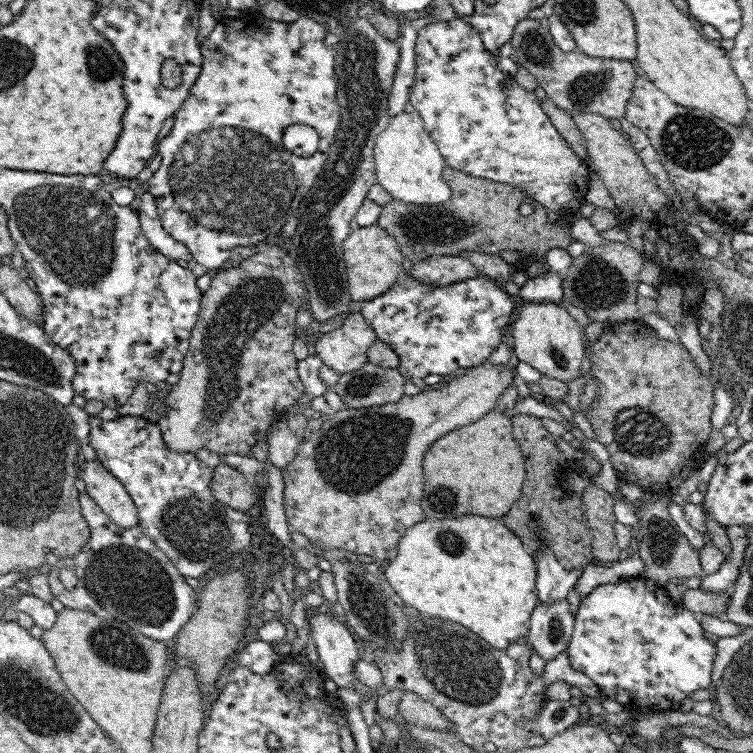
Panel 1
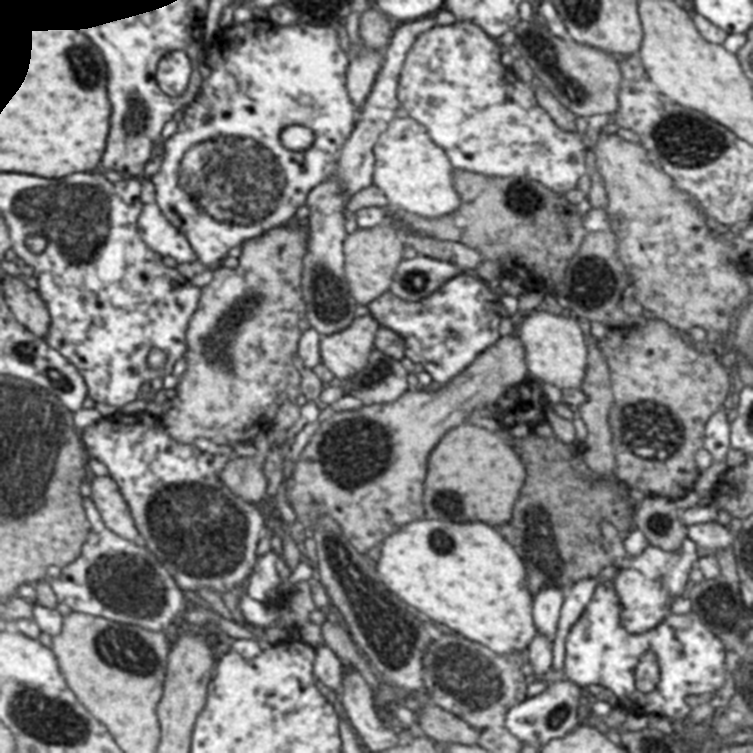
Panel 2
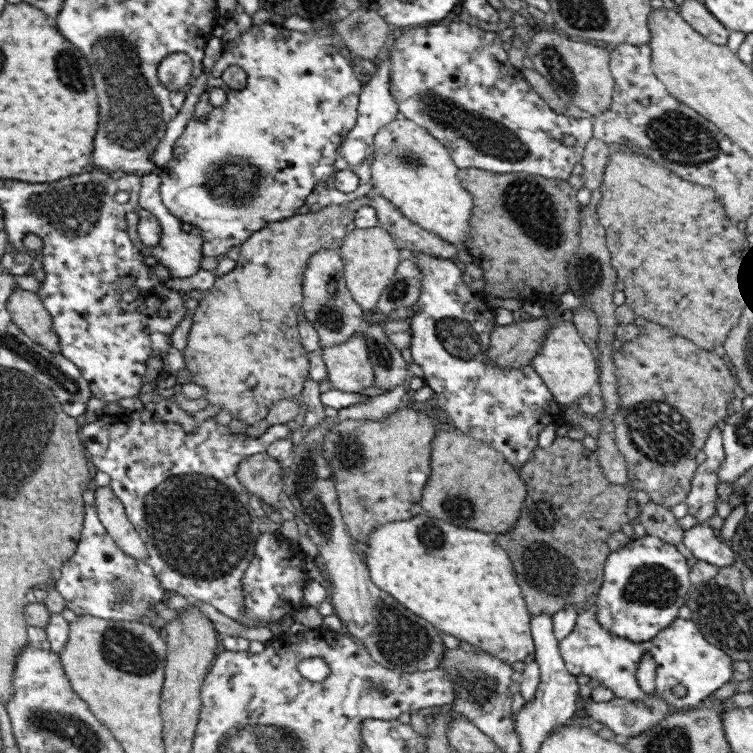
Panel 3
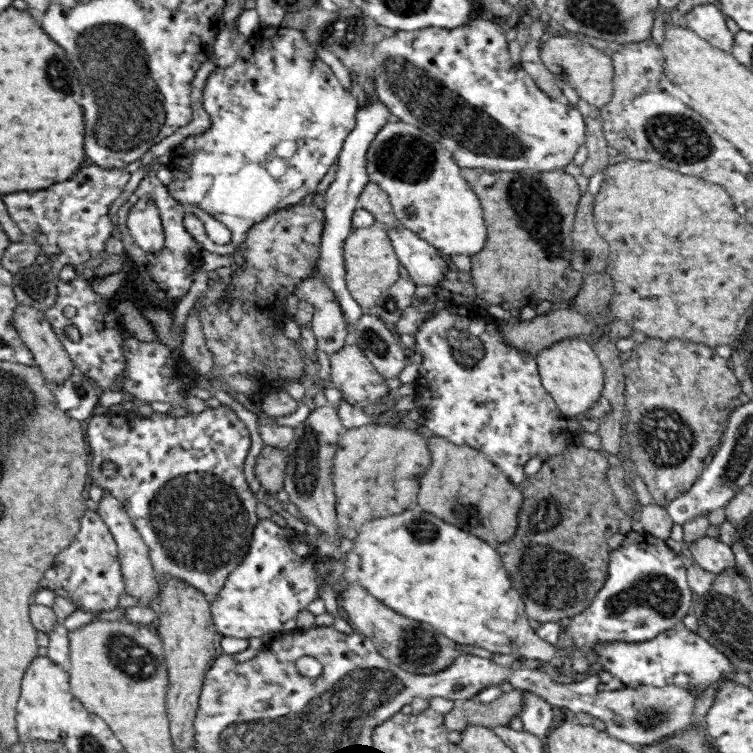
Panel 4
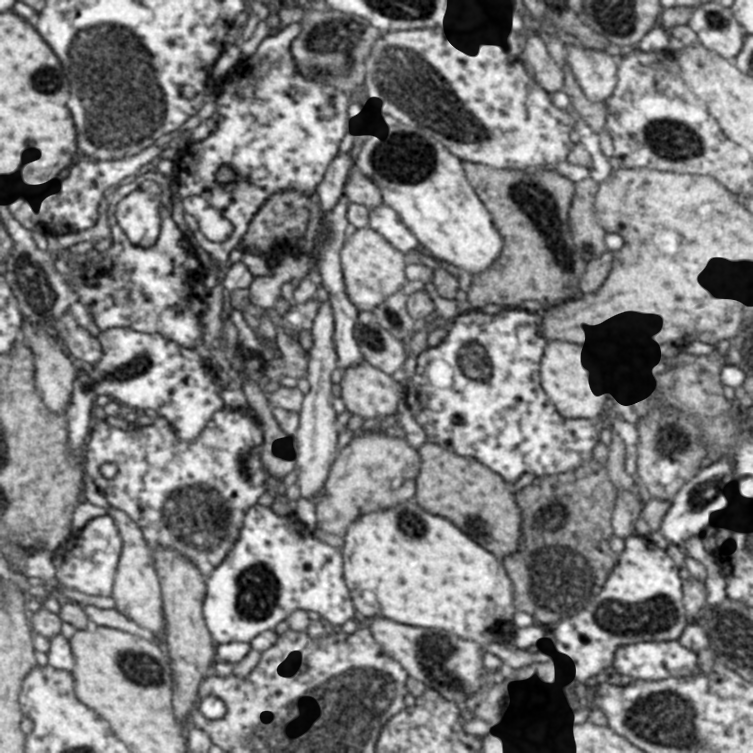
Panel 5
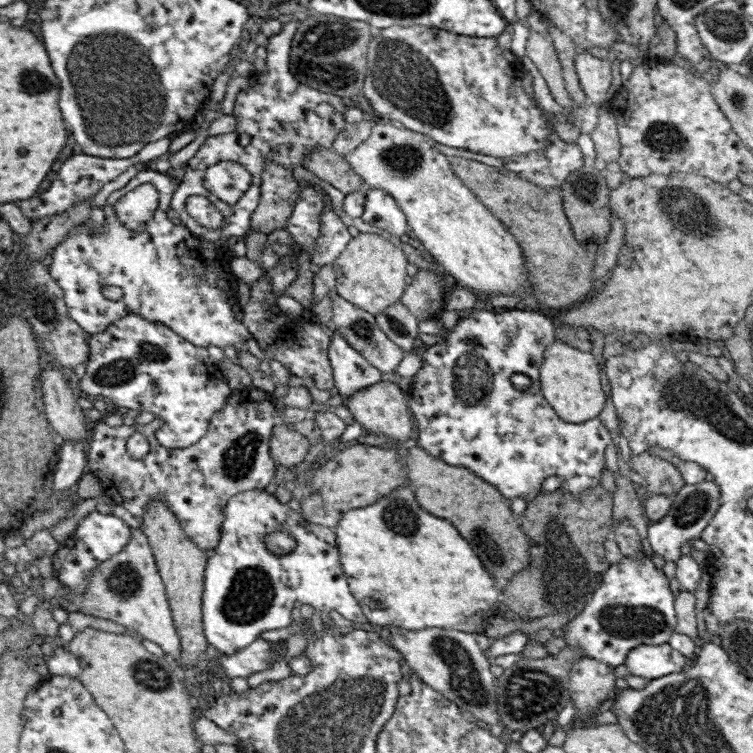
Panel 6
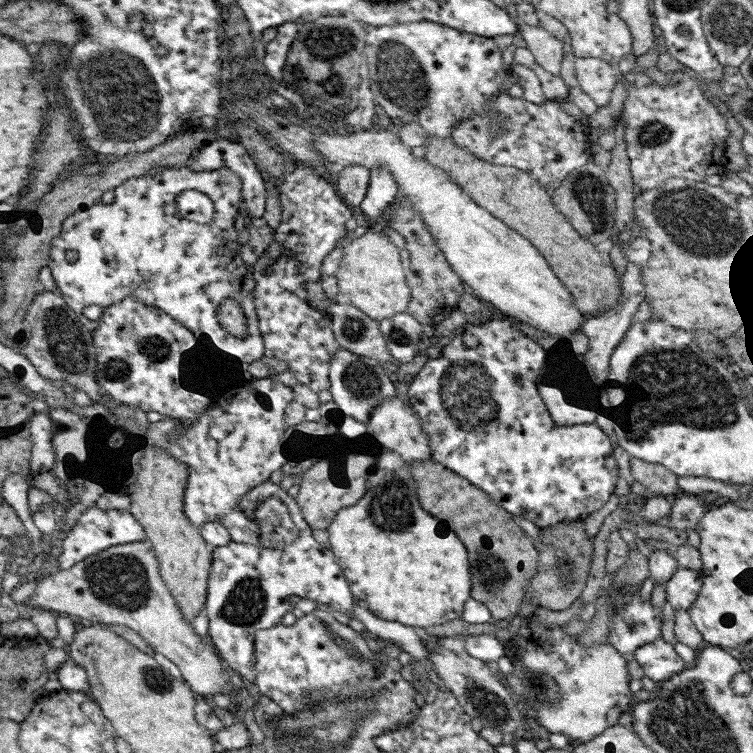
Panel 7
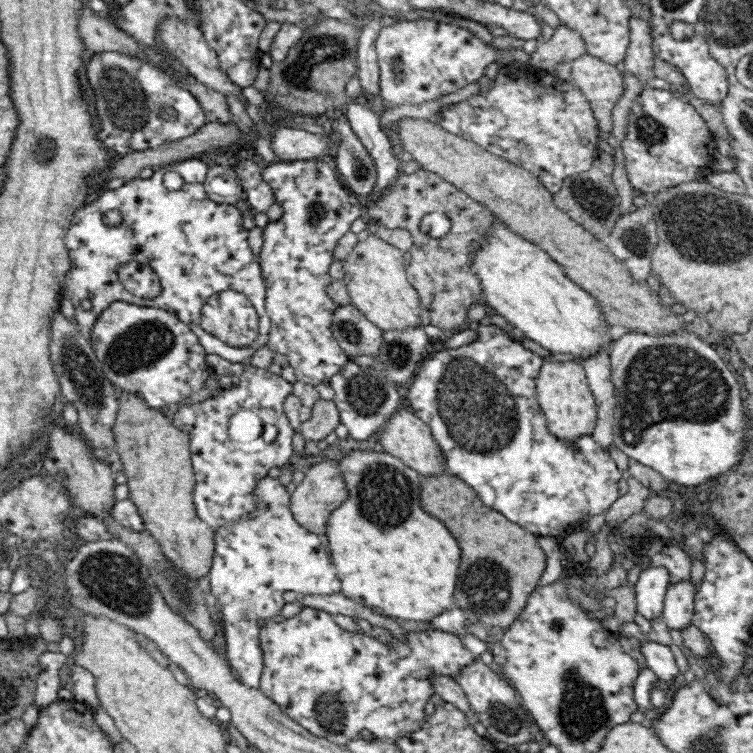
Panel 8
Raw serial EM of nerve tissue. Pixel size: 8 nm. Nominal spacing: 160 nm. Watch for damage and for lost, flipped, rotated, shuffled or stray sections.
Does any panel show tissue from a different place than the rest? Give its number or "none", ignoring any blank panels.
none

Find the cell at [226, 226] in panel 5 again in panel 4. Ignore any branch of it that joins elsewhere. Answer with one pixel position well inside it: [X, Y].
[167, 275]

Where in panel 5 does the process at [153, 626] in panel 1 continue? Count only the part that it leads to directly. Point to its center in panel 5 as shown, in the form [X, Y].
[86, 562]

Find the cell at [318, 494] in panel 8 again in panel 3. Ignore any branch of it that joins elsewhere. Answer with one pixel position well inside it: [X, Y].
[379, 467]

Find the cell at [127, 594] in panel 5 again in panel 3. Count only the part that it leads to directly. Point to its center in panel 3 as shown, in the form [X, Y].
[109, 510]

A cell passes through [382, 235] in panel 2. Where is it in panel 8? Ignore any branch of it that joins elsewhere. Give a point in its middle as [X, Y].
[375, 275]

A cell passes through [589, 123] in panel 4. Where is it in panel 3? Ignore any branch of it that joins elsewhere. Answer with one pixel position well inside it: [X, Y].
[595, 156]

